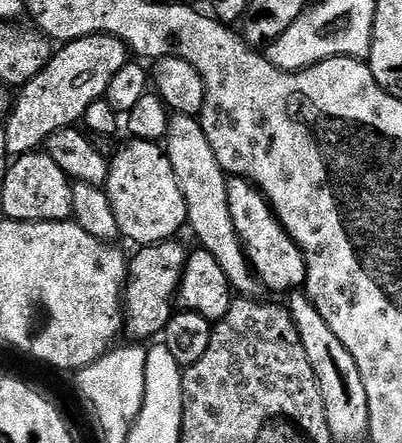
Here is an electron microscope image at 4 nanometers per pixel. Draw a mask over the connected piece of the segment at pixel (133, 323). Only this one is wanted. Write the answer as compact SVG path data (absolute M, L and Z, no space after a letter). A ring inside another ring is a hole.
M170 239L160 245L146 245L136 250L137 254L129 261L129 280L125 283L123 312L126 334L130 333L132 340L145 343L148 337L164 334L170 317L175 312L177 288L185 270L190 250L180 245L180 240Z

